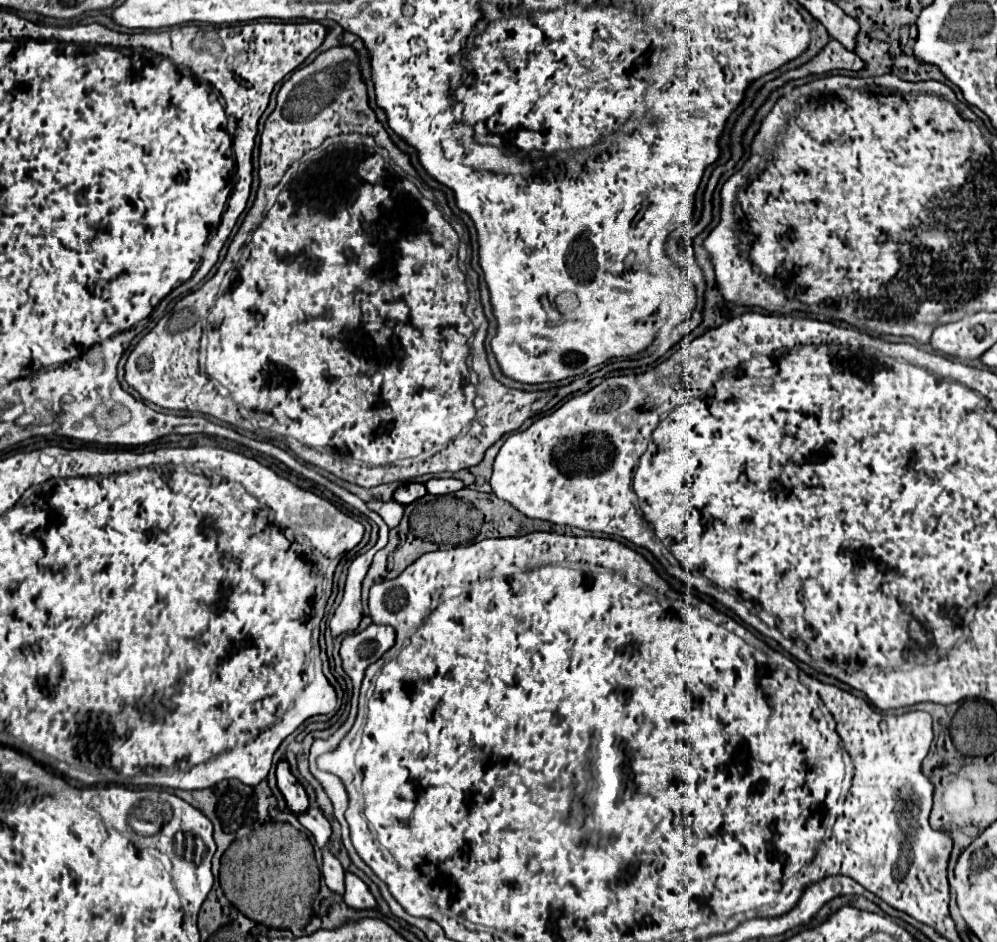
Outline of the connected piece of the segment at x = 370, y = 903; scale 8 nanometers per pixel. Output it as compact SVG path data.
M344 872L344 884L346 884L346 890L344 890L344 902L352 908L376 908L376 900L374 896L370 894L368 886L356 878L356 874L352 872Z

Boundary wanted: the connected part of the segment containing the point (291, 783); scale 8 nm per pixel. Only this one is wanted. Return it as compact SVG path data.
M280 760L278 768L276 768L276 780L278 780L278 788L284 794L288 808L294 814L300 814L304 810L308 810L308 796L304 786L294 778L288 760Z

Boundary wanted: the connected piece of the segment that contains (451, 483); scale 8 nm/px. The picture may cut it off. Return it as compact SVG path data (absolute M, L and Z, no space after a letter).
M432 478L424 486L426 486L428 494L450 494L450 492L464 488L464 484L456 478Z

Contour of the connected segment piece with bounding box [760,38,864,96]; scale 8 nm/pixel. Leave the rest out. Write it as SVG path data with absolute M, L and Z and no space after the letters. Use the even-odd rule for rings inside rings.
M830 38L828 44L812 60L808 60L806 64L802 64L802 66L798 66L794 70L784 72L782 76L778 76L772 82L766 82L764 88L760 90L760 94L766 96L770 90L782 86L784 82L794 80L794 78L804 78L808 74L826 74L830 70L840 70L840 68L860 70L862 66L864 66L864 62L854 52L848 52L840 42L836 42L834 38Z

